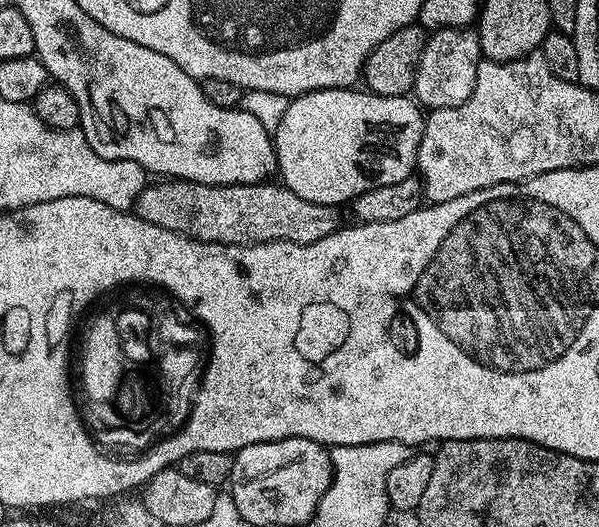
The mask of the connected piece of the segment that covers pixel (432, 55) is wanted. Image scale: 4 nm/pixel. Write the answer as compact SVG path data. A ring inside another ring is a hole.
M443 28L434 30L423 46L415 71L414 98L420 106L433 109L451 109L460 106L472 95L476 86L477 67L483 60L479 35L472 28Z

